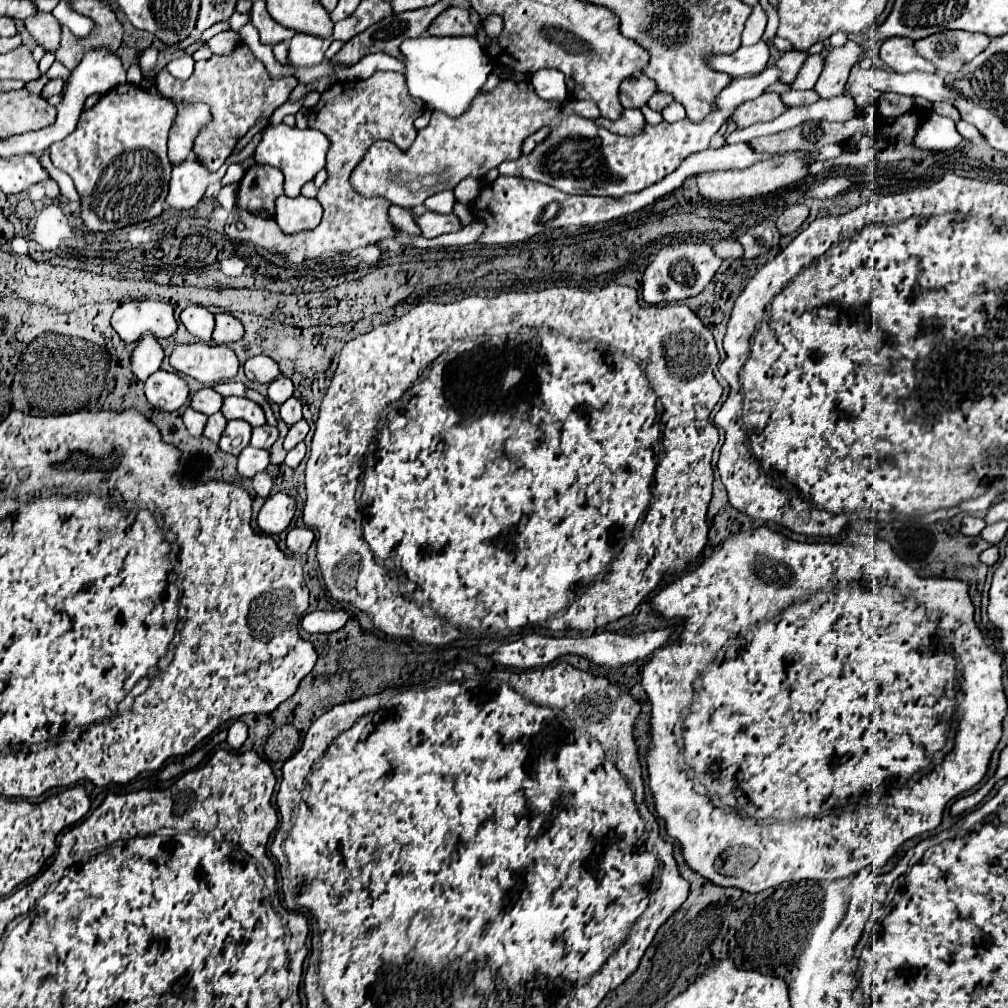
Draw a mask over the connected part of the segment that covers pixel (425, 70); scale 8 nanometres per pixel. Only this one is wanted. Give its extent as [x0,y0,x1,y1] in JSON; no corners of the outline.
[401,36,493,118]

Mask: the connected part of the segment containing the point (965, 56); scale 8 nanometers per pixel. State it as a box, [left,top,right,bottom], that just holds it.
[913,30,991,74]

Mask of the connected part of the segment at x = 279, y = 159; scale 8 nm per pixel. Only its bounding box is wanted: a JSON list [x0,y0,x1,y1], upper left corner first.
[255,124,331,196]

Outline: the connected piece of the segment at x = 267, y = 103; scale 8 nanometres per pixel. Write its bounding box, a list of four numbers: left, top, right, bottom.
[155,46,297,172]

